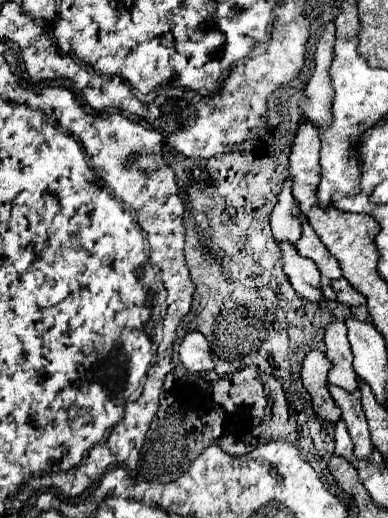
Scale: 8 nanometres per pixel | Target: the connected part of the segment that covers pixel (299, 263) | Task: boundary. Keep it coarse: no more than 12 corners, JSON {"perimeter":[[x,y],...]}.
{"perimeter":[[280,244],[284,272],[292,288],[310,302],[320,302],[320,272],[316,264]]}

